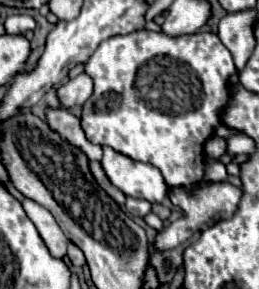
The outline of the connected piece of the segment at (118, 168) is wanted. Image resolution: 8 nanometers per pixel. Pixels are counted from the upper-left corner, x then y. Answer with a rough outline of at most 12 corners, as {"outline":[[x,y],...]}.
{"outline":[[104,147],[102,167],[128,197],[162,203],[168,185],[154,165]]}

